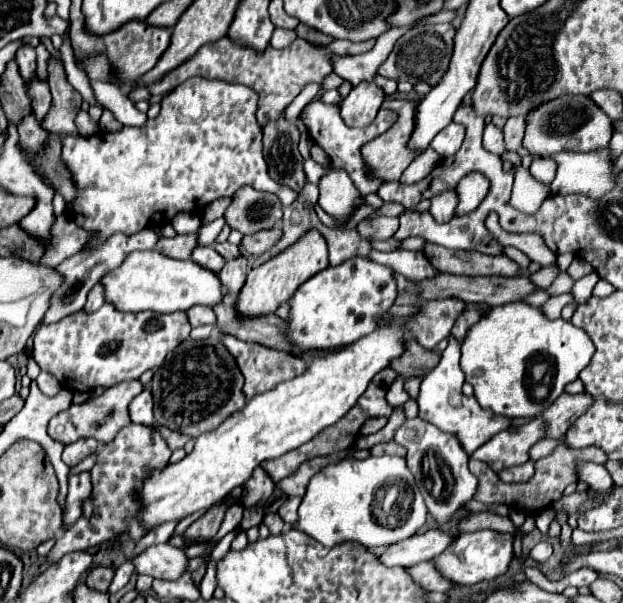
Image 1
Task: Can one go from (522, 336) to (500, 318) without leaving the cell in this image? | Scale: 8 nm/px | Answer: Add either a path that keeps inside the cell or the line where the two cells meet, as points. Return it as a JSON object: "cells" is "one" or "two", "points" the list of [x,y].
{"cells":"one","points":[[525,330]]}

